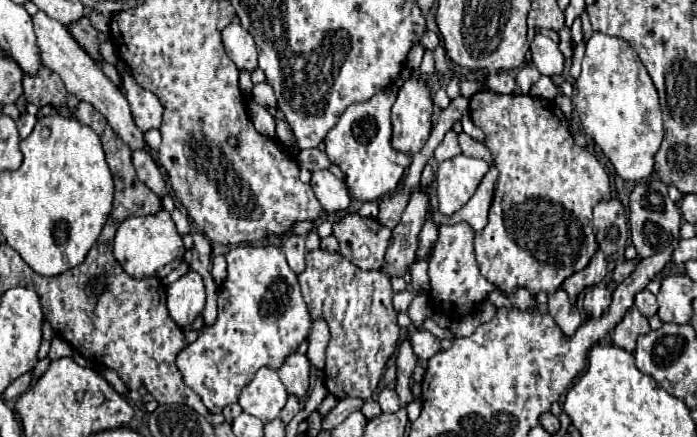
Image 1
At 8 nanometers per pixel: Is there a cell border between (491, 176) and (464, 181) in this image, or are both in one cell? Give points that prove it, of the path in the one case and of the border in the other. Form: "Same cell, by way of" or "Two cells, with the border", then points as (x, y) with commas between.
Two cells, with the border (434, 208), (441, 212), (443, 216), (448, 217), (458, 212), (477, 191), (483, 176), (489, 171), (490, 165)

